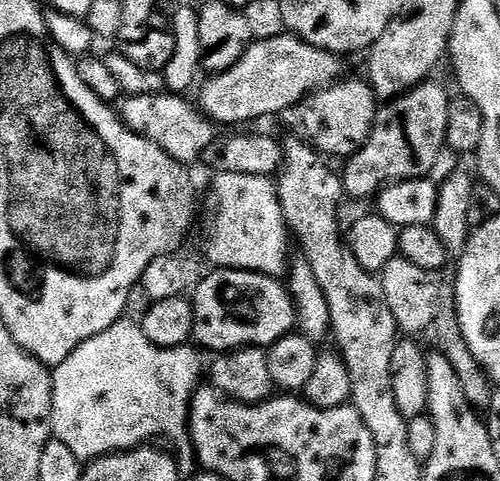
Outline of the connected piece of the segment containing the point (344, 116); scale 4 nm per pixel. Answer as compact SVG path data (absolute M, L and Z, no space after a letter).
M361 80L354 86L339 82L328 88L322 88L312 95L308 106L310 105L309 110L313 115L310 116L309 123L305 126L303 137L314 150L322 155L328 156L330 159L345 160L356 154L367 142L373 124L379 118L379 114L377 114L379 99L373 93L368 81Z

